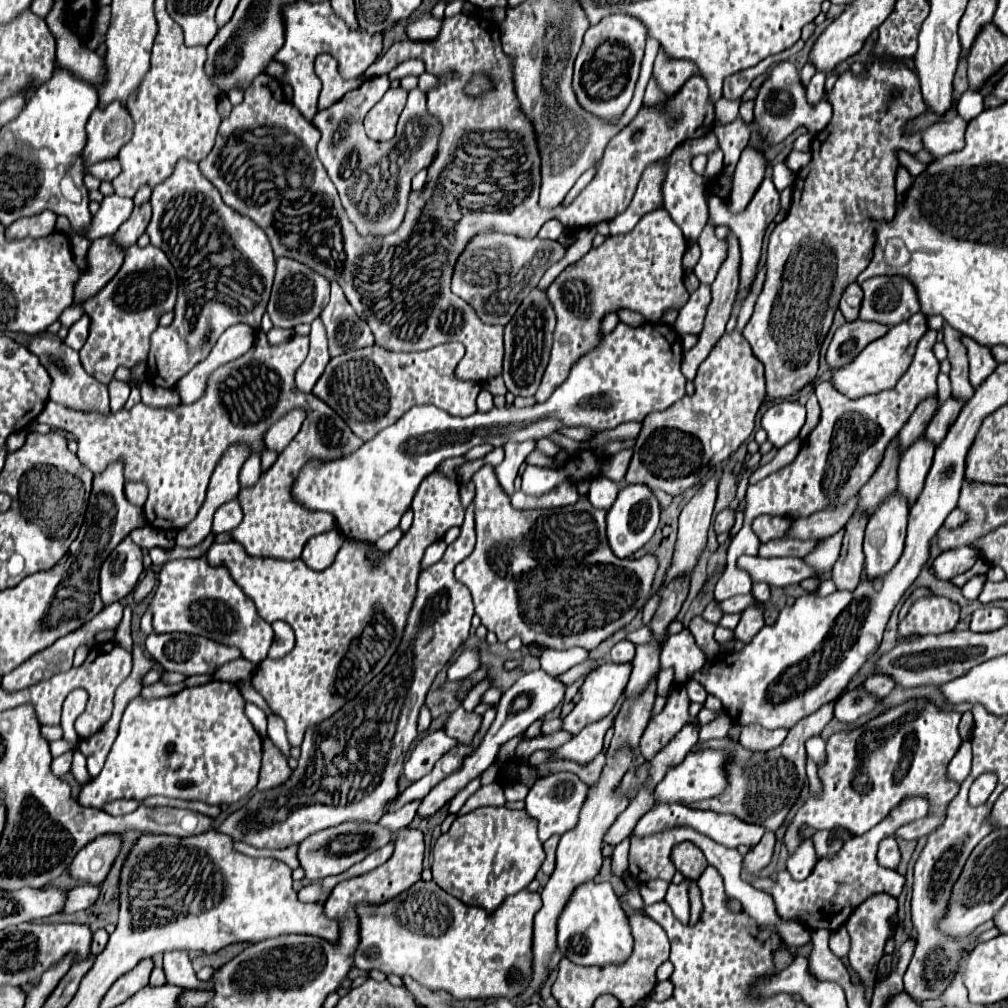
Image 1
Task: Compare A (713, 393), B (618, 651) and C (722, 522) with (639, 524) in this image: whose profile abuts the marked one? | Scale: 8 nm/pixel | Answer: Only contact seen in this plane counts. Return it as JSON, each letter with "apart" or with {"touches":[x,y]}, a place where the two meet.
{"A":{"touches":[639,483]},"B":"apart","C":"apart"}

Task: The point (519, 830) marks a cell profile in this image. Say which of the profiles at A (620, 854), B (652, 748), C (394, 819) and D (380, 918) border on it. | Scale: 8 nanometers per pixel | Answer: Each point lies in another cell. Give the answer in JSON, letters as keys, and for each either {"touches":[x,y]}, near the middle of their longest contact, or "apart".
{"A":"apart","B":"apart","C":"apart","D":{"touches":[472,905]}}

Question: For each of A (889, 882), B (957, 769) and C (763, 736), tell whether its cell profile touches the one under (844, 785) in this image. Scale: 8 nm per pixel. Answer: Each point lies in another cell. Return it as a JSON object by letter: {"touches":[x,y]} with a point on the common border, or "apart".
{"A":{"touches":[897,828]},"B":{"touches":[949,762]},"C":"apart"}

